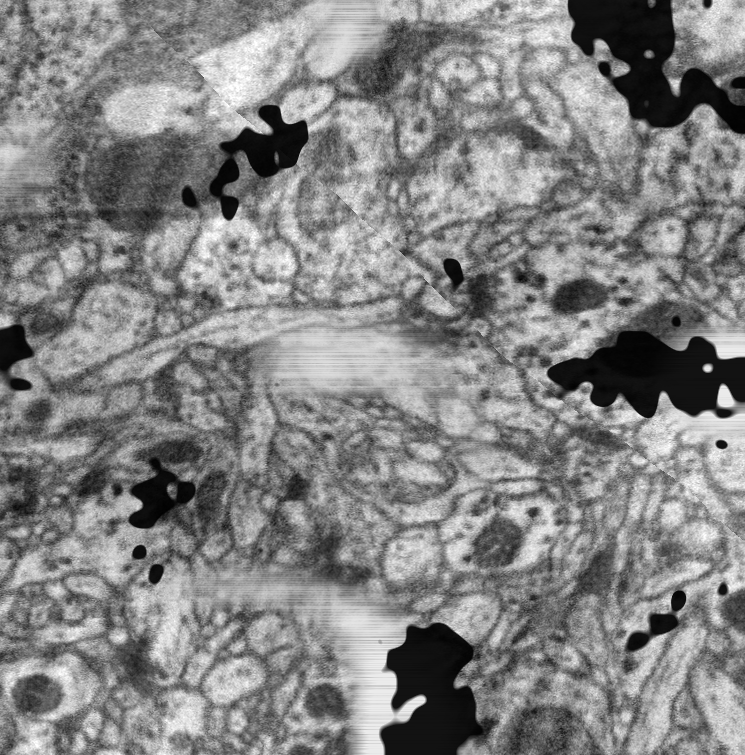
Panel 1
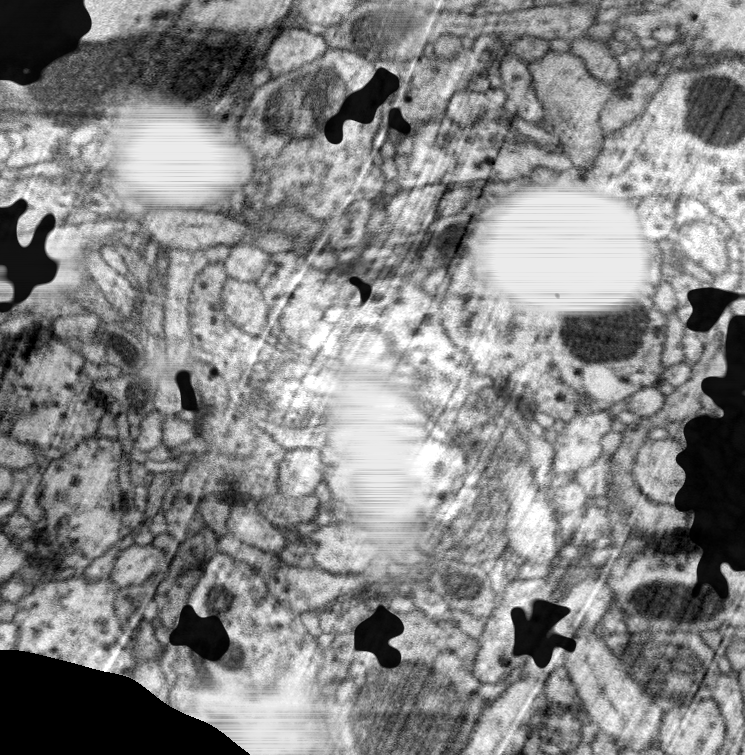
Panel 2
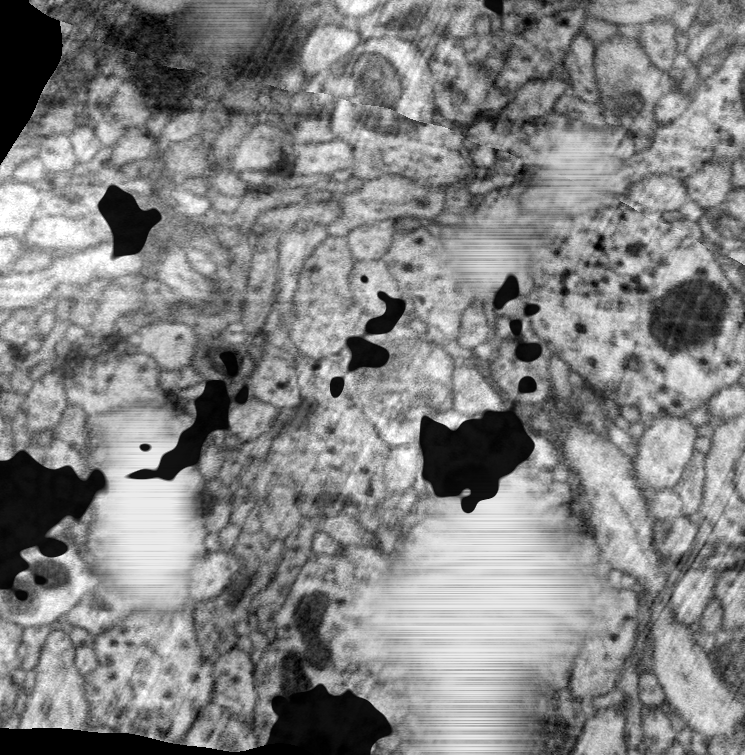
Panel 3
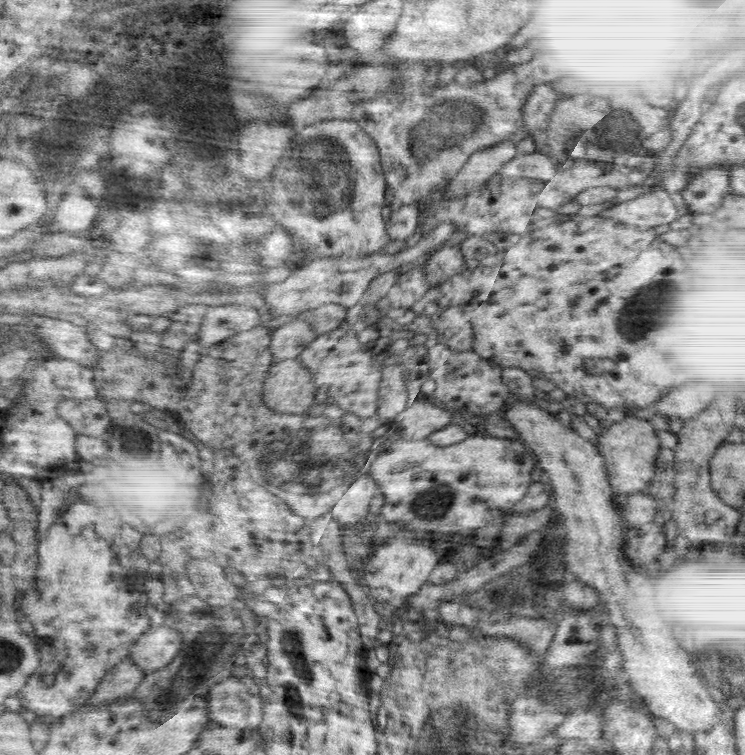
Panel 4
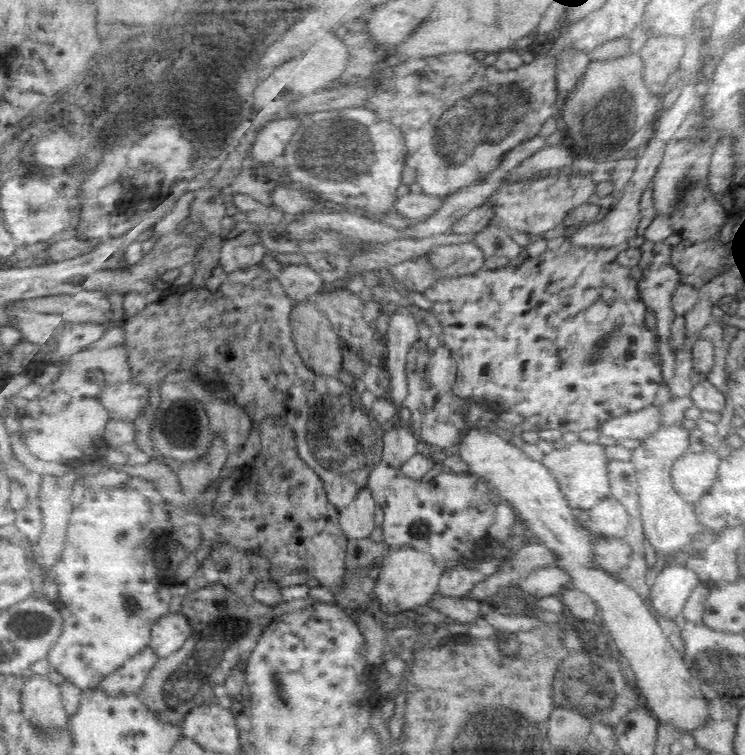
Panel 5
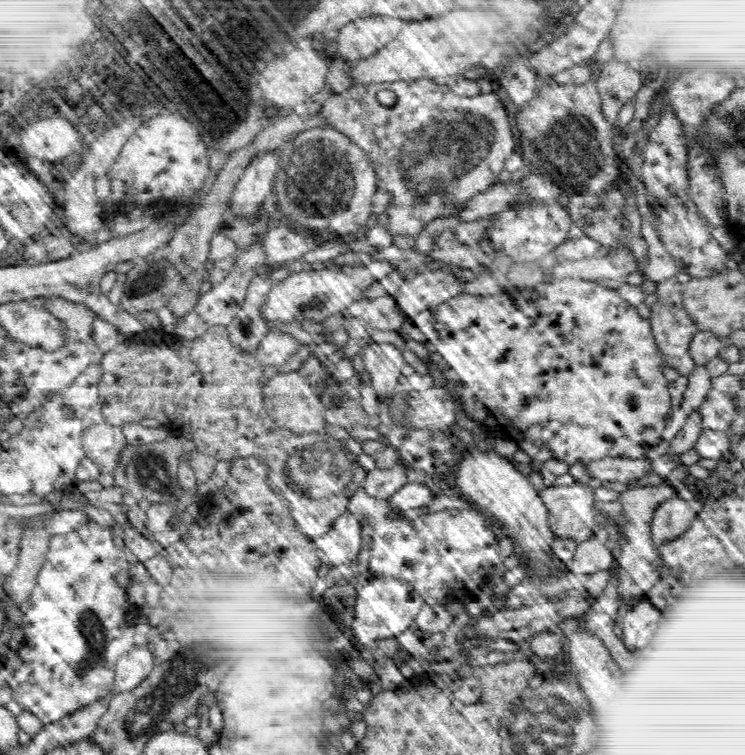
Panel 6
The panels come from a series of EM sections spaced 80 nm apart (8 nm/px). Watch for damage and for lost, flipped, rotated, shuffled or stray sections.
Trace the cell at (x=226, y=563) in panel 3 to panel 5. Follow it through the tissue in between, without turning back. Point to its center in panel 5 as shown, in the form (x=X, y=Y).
(x=170, y=634)

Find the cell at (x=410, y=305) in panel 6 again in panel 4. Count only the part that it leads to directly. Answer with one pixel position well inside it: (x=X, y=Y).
(x=447, y=263)

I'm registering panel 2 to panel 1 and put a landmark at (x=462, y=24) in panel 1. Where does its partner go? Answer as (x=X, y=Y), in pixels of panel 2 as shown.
(x=457, y=5)

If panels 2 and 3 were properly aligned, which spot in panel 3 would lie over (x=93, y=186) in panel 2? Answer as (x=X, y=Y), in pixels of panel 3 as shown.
(x=186, y=183)

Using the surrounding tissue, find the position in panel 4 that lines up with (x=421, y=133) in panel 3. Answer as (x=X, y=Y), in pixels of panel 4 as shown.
(x=345, y=207)

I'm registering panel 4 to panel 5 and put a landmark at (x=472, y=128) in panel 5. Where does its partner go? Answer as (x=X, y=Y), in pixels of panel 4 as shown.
(x=438, y=141)

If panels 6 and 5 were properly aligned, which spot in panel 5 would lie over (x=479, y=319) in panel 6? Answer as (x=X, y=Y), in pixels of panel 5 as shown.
(x=487, y=300)

